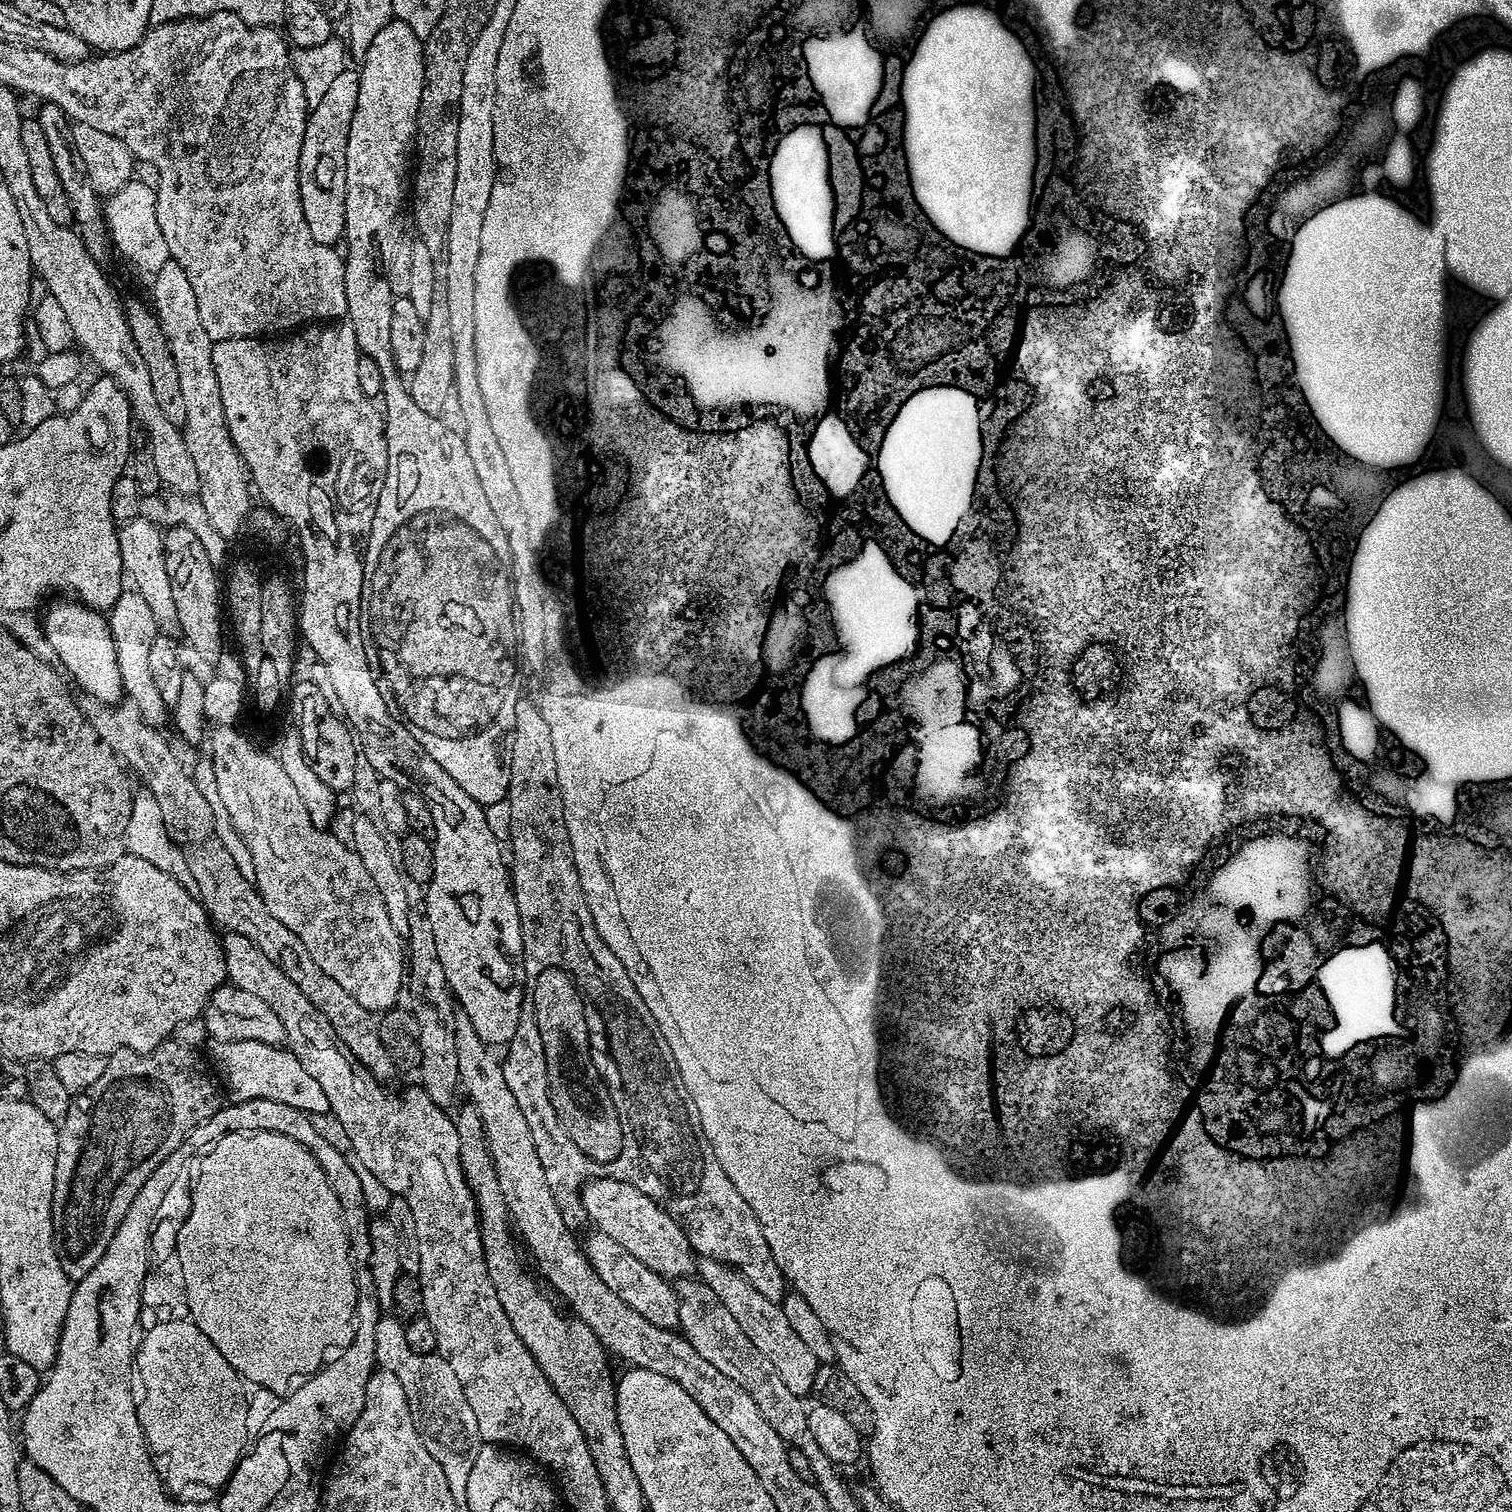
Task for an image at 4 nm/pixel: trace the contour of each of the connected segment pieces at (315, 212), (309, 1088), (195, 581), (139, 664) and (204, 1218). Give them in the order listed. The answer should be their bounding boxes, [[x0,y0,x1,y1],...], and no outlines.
[[300,66,359,246],[211,1040,329,1114],[163,527,224,656],[108,590,170,726],[148,1136,356,1388]]

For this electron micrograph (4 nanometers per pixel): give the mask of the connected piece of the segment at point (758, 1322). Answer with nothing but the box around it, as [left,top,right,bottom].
[698,1259,821,1397]

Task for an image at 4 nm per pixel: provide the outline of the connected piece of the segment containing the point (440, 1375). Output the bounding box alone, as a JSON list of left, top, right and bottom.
[374,1314,482,1505]

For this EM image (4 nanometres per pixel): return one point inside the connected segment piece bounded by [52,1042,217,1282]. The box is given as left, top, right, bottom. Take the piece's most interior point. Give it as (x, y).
(145, 1105)

